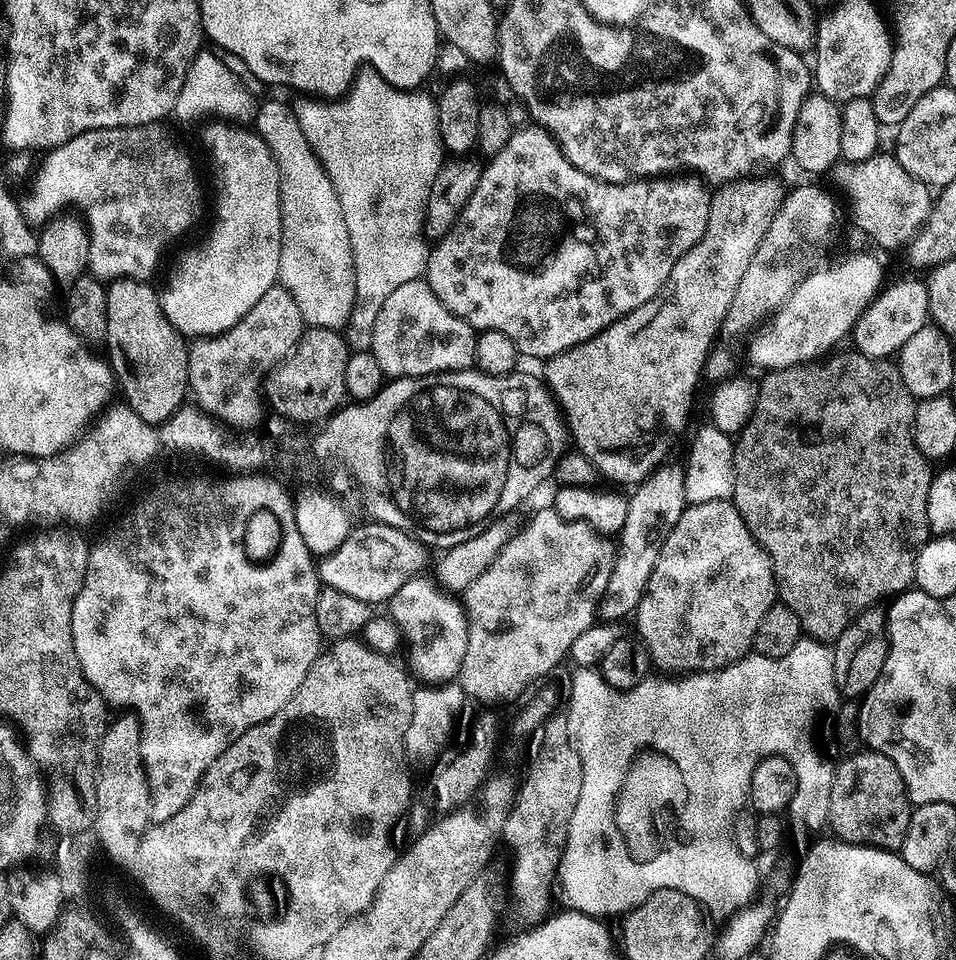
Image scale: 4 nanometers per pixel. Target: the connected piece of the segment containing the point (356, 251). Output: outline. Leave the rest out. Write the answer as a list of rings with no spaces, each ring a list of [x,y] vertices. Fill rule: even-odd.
[[[364,70],[357,75],[350,91],[339,102],[311,102],[304,100],[300,105],[295,105],[294,111],[300,119],[300,129],[302,134],[306,134],[306,142],[316,152],[316,157],[320,159],[320,164],[326,170],[334,190],[338,194],[338,206],[342,206],[342,218],[346,218],[346,234],[350,234],[350,250],[352,251],[352,261],[354,262],[354,310],[350,314],[346,325],[346,344],[352,352],[367,352],[371,349],[374,338],[374,322],[378,322],[378,314],[382,310],[382,305],[386,303],[386,298],[402,286],[402,282],[419,280],[425,275],[428,266],[429,247],[424,239],[424,207],[428,201],[430,190],[434,186],[434,178],[446,160],[444,145],[440,142],[440,118],[438,115],[438,104],[424,93],[424,90],[405,90],[396,88],[388,84],[385,80],[371,70]]]

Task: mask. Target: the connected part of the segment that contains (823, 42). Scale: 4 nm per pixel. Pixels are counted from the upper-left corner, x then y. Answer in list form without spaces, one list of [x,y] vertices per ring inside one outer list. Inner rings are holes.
[[[864,3],[844,4],[833,16],[819,21],[814,41],[816,64],[814,60],[814,84],[819,95],[830,98],[838,105],[849,104],[852,100],[866,100],[876,92],[883,82],[884,75],[890,70],[894,51],[894,36],[888,33],[883,20],[874,7]]]

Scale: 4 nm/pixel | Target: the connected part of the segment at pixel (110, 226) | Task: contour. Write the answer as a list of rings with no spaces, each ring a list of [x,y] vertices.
[[[145,126],[142,128],[99,128],[93,132],[83,132],[81,136],[67,140],[58,148],[53,148],[47,153],[48,158],[36,178],[36,185],[32,188],[32,208],[43,218],[51,217],[59,213],[67,204],[78,204],[87,214],[86,223],[88,225],[88,237],[90,238],[90,254],[88,255],[88,268],[91,275],[101,282],[111,282],[113,280],[142,280],[147,281],[148,275],[156,268],[156,263],[160,260],[160,255],[167,250],[168,244],[172,244],[192,223],[196,220],[196,211],[200,208],[200,188],[196,185],[196,172],[192,169],[192,160],[176,144],[171,144],[162,133],[159,127]]]

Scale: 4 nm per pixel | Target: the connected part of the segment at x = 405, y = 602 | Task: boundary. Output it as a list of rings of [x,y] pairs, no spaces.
[[[416,574],[394,593],[390,607],[392,621],[400,627],[406,648],[408,644],[411,671],[416,671],[424,682],[455,681],[460,674],[462,658],[466,658],[468,617],[463,603],[455,595],[445,592],[435,579],[423,580]]]

